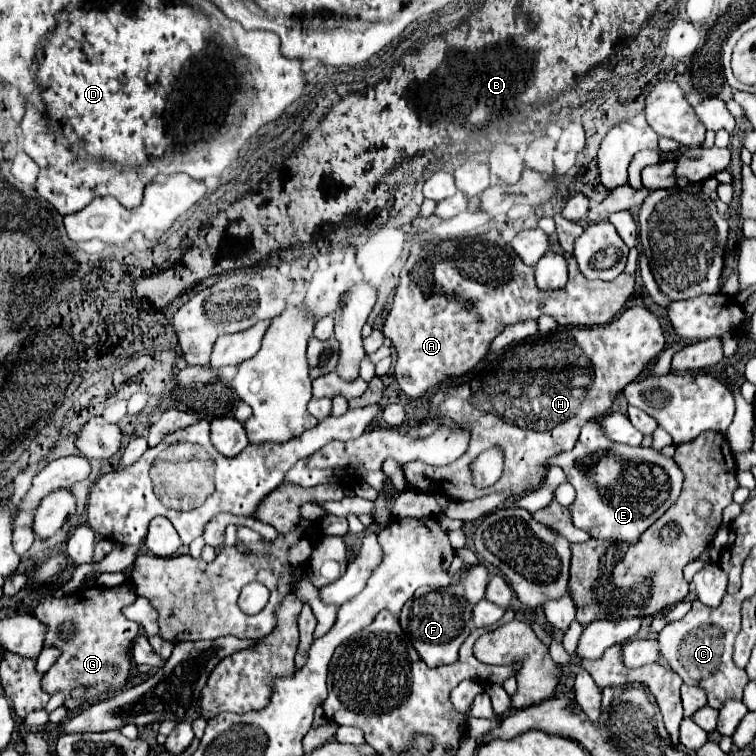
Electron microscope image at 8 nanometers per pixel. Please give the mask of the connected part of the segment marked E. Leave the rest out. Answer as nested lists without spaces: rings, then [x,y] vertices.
[[[596,421],[582,427],[576,447],[548,461],[546,467],[562,467],[568,483],[576,489],[576,499],[568,507],[572,523],[588,531],[594,539],[618,539],[636,543],[640,535],[676,501],[682,489],[682,471],[656,449],[630,447],[608,441]]]

